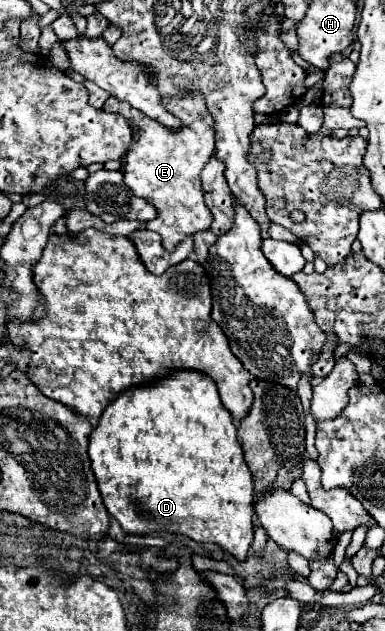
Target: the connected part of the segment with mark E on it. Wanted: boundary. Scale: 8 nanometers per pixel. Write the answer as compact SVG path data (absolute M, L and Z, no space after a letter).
M186 93L182 97L164 99L164 105L168 105L168 111L172 111L184 123L180 131L172 133L164 129L158 121L144 117L144 113L132 109L130 105L124 105L122 101L116 101L114 97L110 97L102 109L120 113L128 119L130 125L136 125L140 129L140 137L130 145L130 151L124 159L124 183L138 197L146 199L156 207L158 215L156 219L146 223L146 229L156 231L162 237L164 249L172 253L182 239L192 237L198 231L210 229L212 225L214 217L204 203L200 171L216 151L216 137L214 121L204 105L204 97L194 97Z

